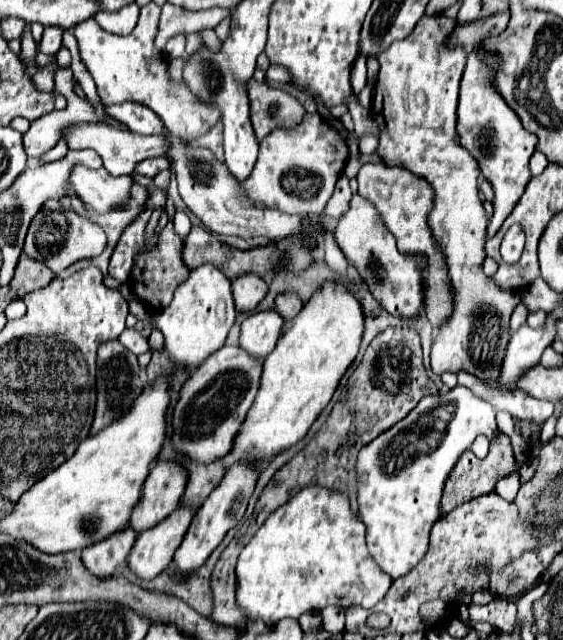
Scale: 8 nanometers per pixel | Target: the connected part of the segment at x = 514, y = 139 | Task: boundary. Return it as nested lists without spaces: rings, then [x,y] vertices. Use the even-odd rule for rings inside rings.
[[[474,50],[468,54],[468,64],[460,84],[458,120],[456,120],[460,146],[474,156],[480,168],[480,176],[488,180],[494,188],[496,200],[494,200],[494,216],[488,222],[488,238],[492,238],[500,230],[502,222],[510,216],[514,204],[518,204],[522,192],[526,190],[526,184],[532,178],[528,160],[538,144],[538,138],[522,126],[512,108],[502,100],[502,96],[498,96],[498,92],[494,92],[492,78],[496,64],[498,56],[494,54],[484,56],[482,50]]]

